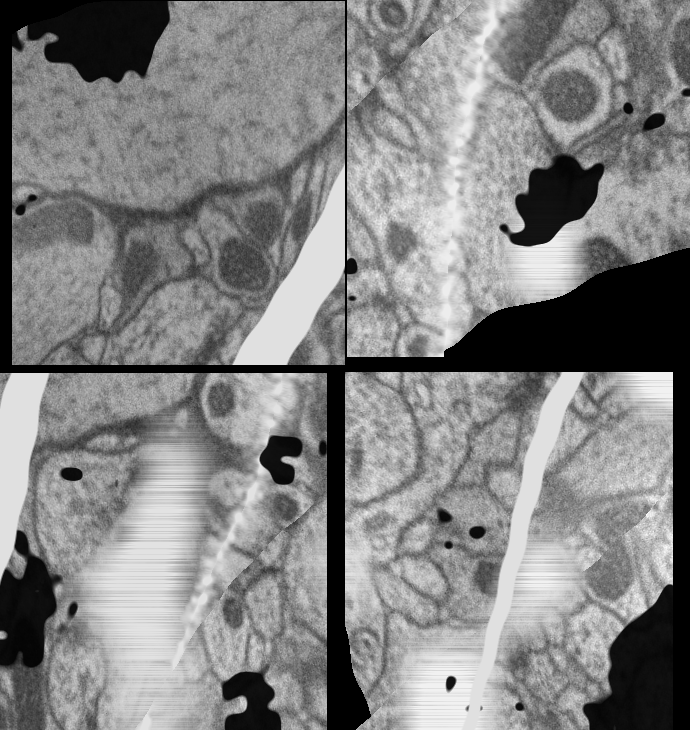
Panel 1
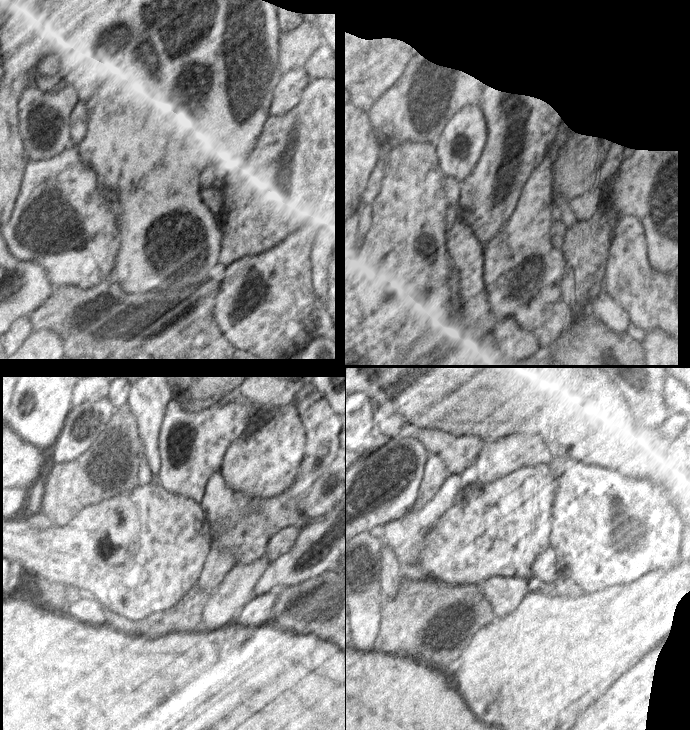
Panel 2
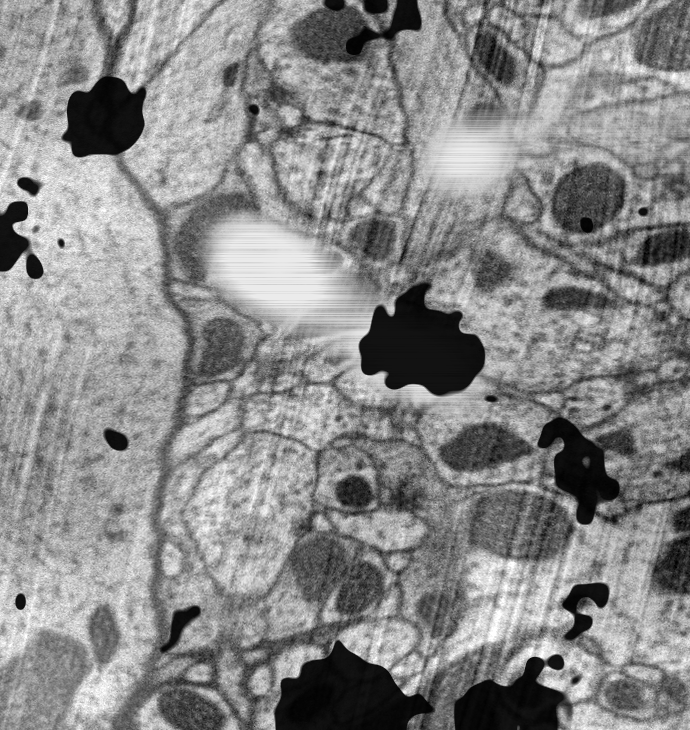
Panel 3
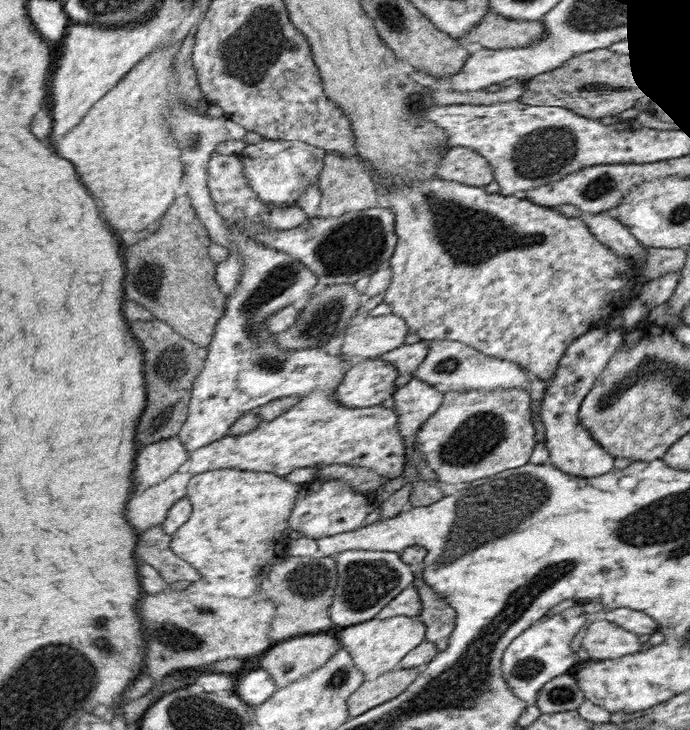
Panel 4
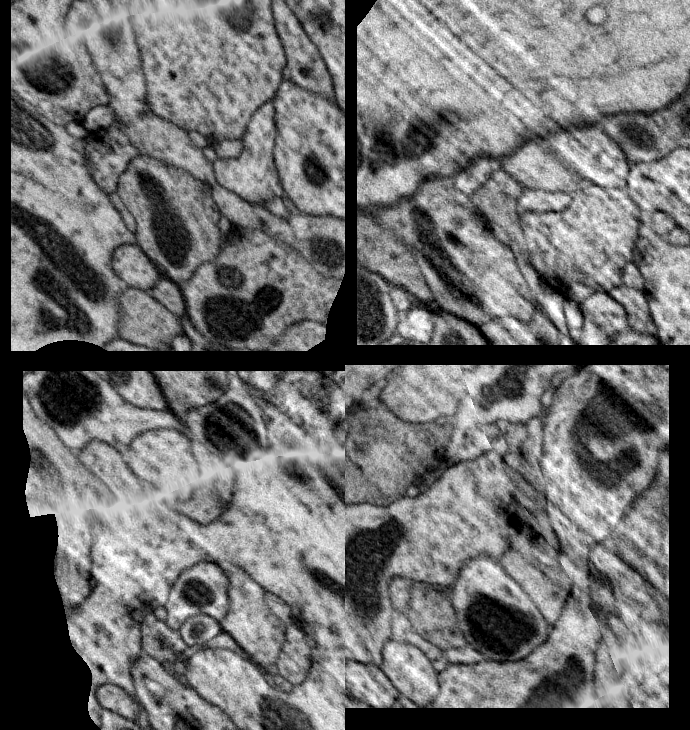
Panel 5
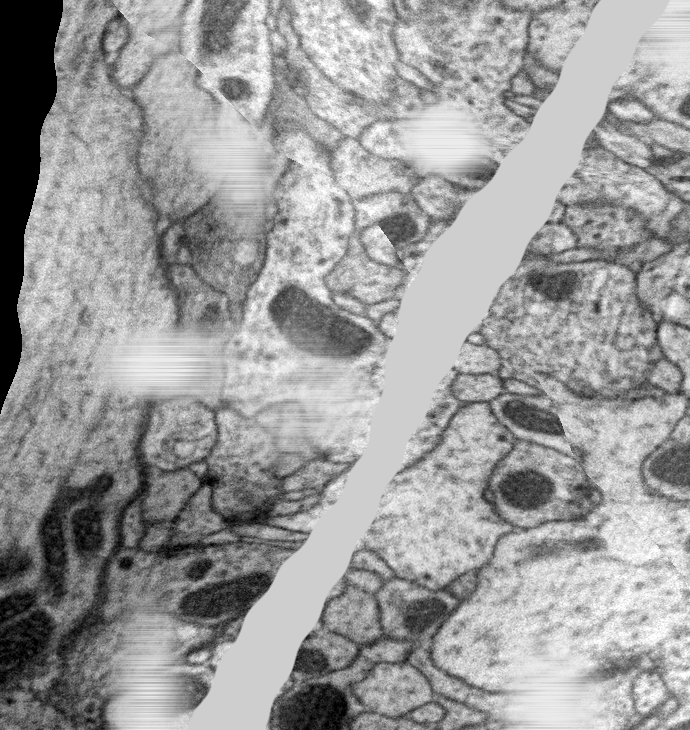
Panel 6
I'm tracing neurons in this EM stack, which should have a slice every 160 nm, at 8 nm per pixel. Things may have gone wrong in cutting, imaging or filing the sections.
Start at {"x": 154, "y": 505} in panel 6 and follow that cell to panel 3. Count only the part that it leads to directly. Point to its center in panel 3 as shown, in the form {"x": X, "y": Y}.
{"x": 196, "y": 436}

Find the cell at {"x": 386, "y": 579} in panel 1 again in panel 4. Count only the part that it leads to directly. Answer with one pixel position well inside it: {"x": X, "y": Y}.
{"x": 494, "y": 33}

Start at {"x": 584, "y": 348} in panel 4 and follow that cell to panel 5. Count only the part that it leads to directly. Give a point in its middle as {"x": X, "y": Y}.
{"x": 108, "y": 149}

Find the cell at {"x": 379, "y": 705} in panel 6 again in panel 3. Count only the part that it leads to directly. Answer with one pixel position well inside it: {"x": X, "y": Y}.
{"x": 365, "y": 651}

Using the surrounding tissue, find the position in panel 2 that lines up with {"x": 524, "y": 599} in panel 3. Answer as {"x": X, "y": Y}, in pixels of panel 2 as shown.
{"x": 106, "y": 249}

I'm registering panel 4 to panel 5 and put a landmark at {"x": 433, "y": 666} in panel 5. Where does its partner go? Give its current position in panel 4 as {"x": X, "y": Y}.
{"x": 372, "y": 316}

